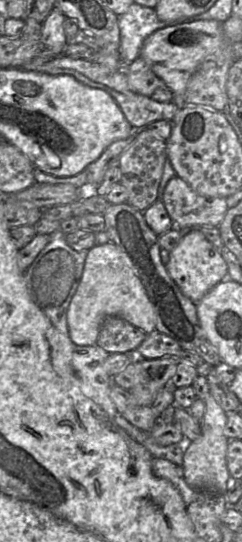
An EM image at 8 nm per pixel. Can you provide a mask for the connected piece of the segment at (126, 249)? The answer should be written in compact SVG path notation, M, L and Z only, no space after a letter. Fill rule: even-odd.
M122 203L111 204L102 215L109 240L128 257L130 265L140 278L154 306L156 330L176 340L183 350L195 352L213 367L218 366L223 361L200 325L196 303L181 292L163 265L160 257L159 236L148 226L143 212L128 203Z

